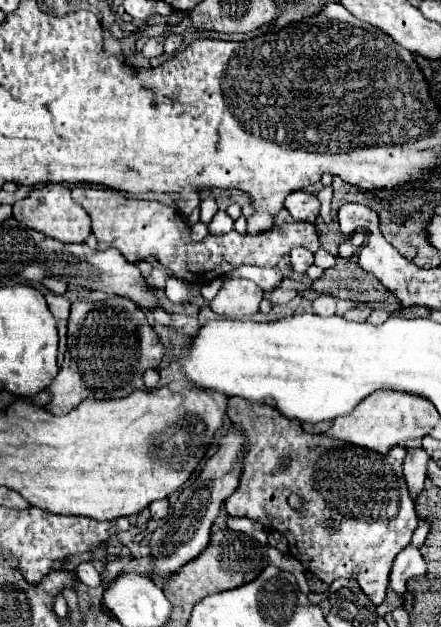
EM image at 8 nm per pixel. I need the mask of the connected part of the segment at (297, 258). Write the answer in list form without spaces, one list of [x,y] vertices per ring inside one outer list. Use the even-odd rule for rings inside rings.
[[[292,248],[290,252],[290,266],[298,272],[298,274],[304,274],[308,270],[308,266],[312,266],[314,262],[314,256],[310,250],[306,248]]]

